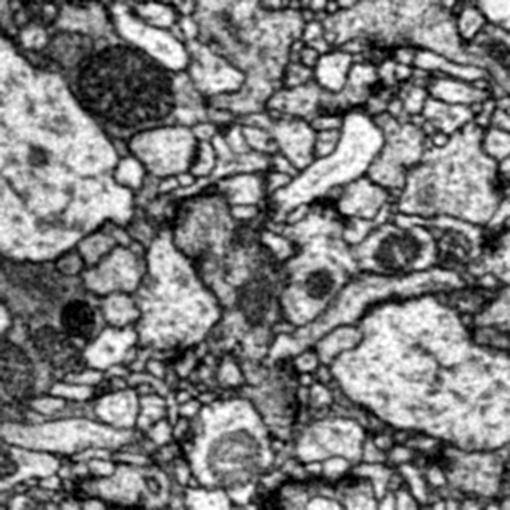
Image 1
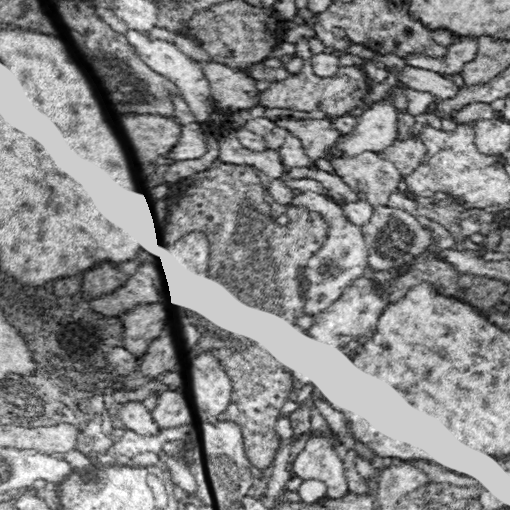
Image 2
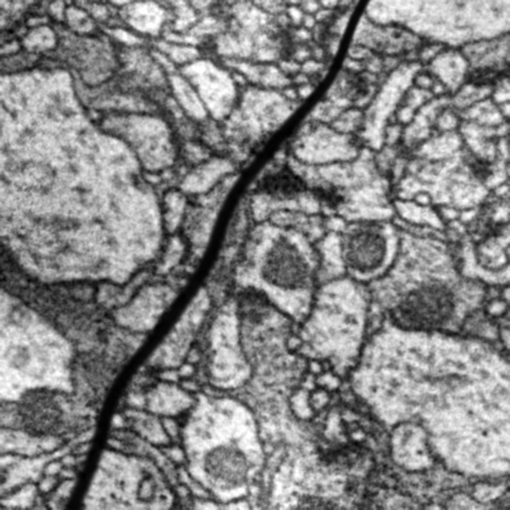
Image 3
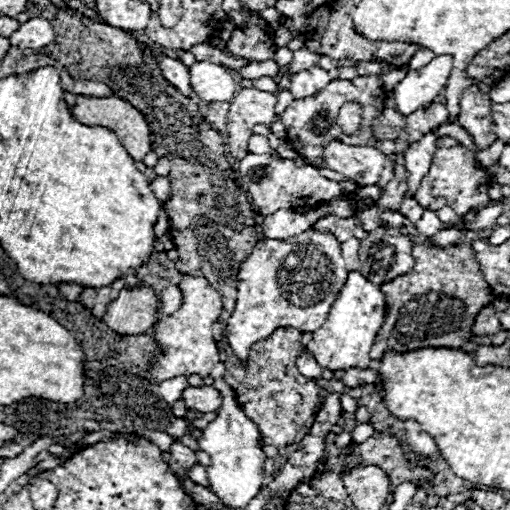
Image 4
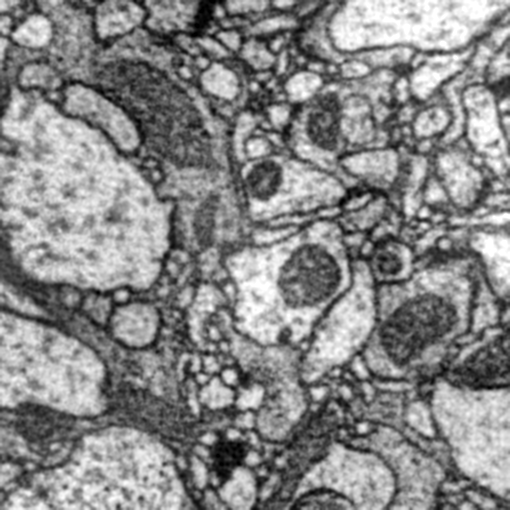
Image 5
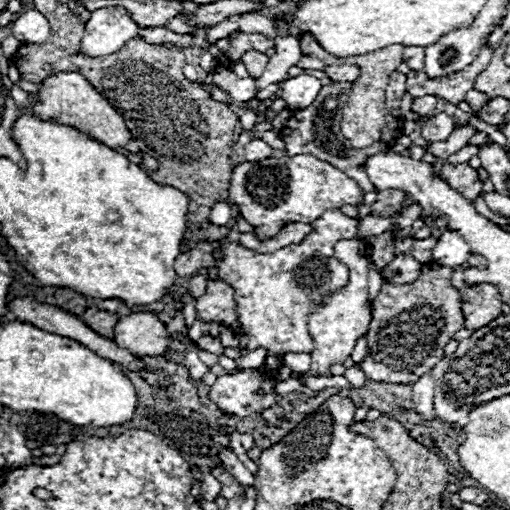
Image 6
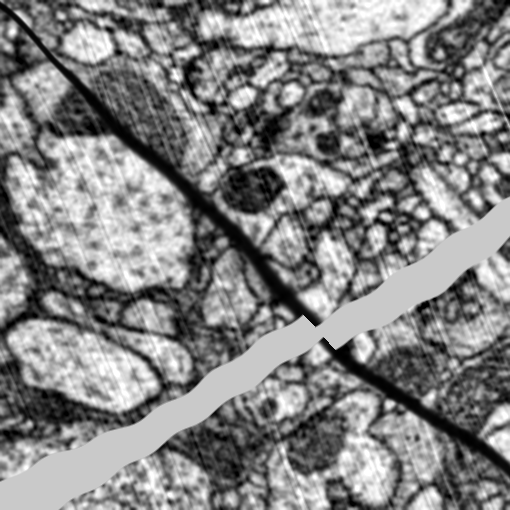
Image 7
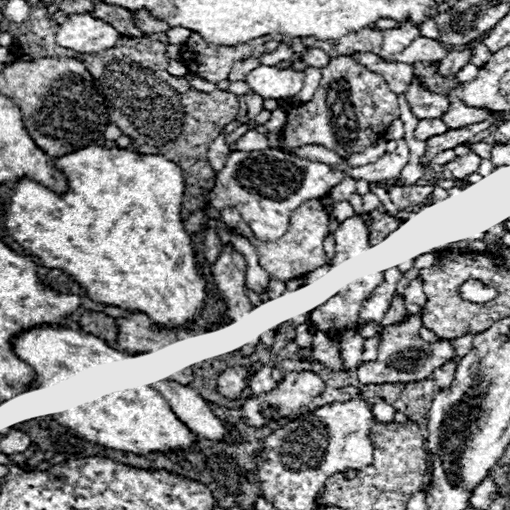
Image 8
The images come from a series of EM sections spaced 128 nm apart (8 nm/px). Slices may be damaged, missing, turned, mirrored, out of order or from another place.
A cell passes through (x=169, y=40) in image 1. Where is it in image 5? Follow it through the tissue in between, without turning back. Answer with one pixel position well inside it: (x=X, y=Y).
(x=219, y=81)

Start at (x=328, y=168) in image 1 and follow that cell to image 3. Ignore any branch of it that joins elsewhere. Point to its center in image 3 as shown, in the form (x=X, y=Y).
(x=403, y=79)

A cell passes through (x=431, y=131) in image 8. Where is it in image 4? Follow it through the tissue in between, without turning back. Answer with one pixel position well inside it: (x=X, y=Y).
(x=435, y=116)

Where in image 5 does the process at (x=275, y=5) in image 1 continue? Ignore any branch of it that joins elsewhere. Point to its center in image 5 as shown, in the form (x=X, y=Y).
(x=236, y=5)

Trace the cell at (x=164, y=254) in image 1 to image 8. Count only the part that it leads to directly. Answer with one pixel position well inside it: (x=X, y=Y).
(x=228, y=274)

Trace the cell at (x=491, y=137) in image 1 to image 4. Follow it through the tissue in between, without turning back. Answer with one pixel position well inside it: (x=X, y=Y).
(x=456, y=131)

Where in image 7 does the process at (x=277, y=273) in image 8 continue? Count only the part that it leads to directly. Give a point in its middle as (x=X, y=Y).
(x=287, y=244)

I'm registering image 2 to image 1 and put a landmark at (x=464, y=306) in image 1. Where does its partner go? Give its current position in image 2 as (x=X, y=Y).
(x=476, y=286)

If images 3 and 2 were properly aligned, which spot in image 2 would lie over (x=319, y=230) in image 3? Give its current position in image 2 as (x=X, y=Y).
(x=343, y=221)

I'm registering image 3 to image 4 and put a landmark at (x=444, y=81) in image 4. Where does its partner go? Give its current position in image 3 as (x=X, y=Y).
(x=433, y=75)

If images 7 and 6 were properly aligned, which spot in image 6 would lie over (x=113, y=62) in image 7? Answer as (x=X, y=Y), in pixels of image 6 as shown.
(x=125, y=56)

